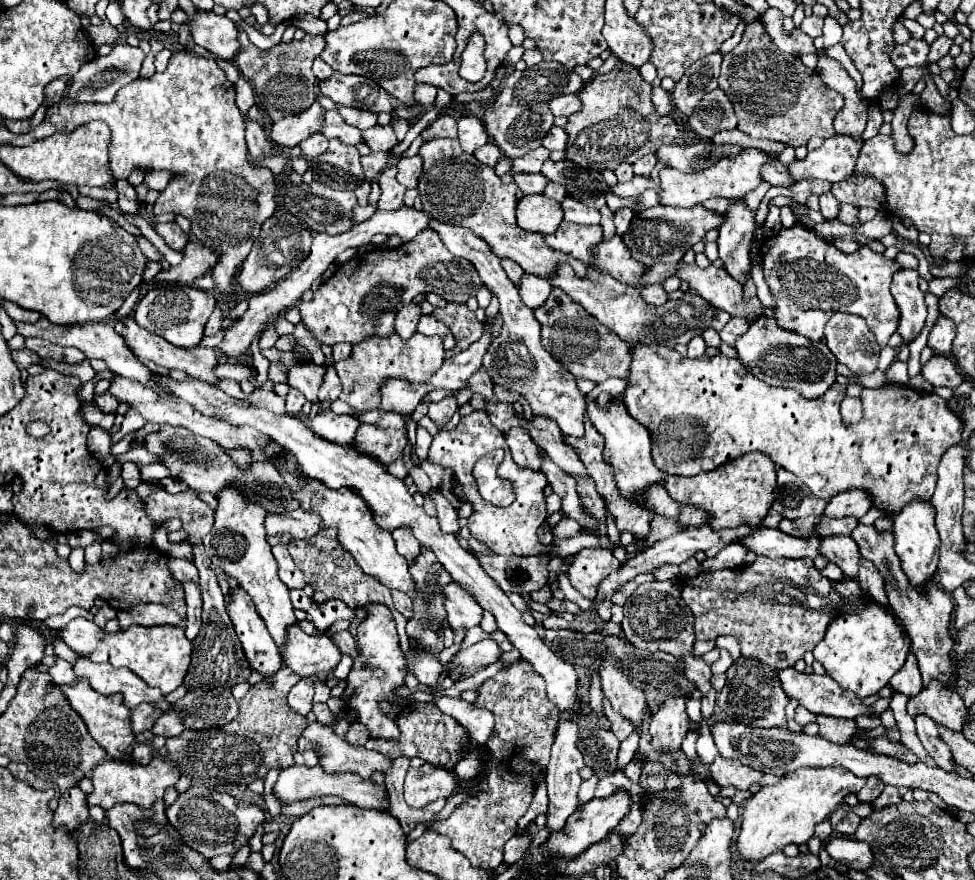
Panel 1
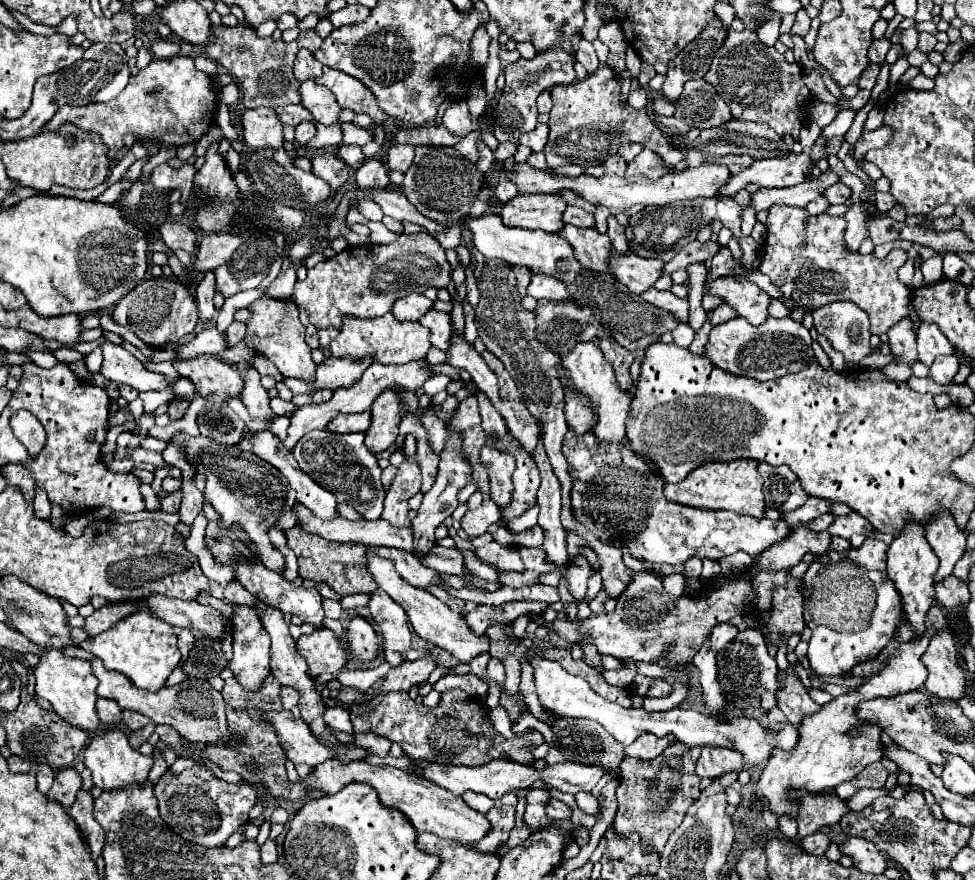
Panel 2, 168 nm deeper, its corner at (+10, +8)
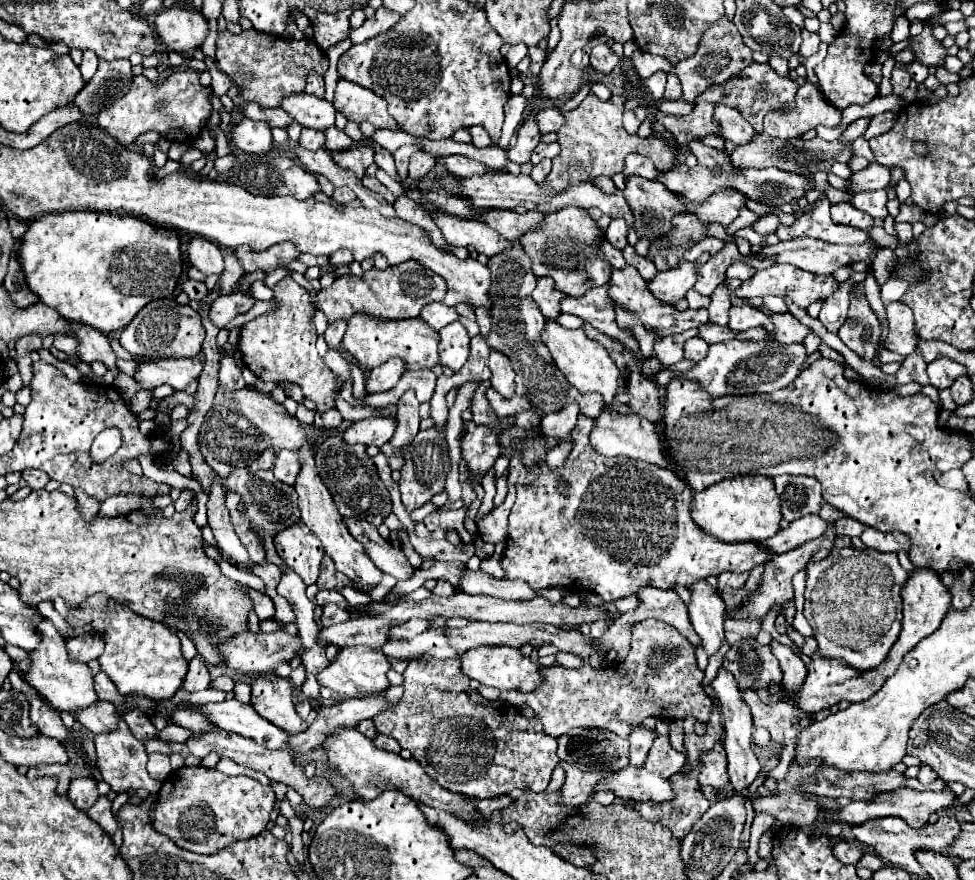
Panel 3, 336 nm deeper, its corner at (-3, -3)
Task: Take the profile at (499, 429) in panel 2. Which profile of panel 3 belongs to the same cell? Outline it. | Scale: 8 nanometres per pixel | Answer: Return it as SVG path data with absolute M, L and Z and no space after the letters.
M489 380L487 382L481 382L481 386L477 388L475 396L473 396L473 402L471 402L471 410L473 410L473 422L475 424L483 424L487 428L495 428L497 426L497 414L493 412L491 404L487 402L485 398L485 390L489 388Z

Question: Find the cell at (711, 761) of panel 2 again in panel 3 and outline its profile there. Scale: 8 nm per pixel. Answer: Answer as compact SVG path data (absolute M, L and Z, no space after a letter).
M715 744L713 750L707 754L701 754L701 774L699 782L701 786L713 786L713 788L725 788L729 784L729 774L727 774L727 760L725 760L725 750L721 744Z

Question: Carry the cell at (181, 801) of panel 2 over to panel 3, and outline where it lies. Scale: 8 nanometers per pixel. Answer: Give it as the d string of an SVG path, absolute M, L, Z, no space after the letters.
M183 766L181 770L171 772L163 780L163 786L157 794L153 826L159 832L167 834L179 848L189 848L189 852L197 854L215 854L225 850L229 844L235 844L237 840L249 840L257 836L257 832L263 832L269 822L273 804L275 804L275 792L249 776L225 776L219 770L205 770L201 766L195 768Z

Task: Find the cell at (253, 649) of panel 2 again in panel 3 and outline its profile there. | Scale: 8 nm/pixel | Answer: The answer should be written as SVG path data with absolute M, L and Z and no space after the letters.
M261 674L251 678L251 706L275 726L297 734L307 730L307 722L299 718L293 704L293 686L277 674Z

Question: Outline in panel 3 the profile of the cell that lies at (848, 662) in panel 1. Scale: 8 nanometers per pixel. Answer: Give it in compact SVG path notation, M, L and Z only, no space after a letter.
M833 548L825 560L809 562L805 574L807 588L803 616L807 620L813 620L813 592L817 592L817 584L821 584L821 580L841 584L841 600L845 600L845 608L849 608L849 620L845 620L845 628L841 628L841 640L825 640L825 632L817 632L815 638L819 642L819 654L825 658L841 658L857 670L877 668L889 654L901 630L903 604L899 592L909 574L901 568L897 554L877 552L873 548Z

